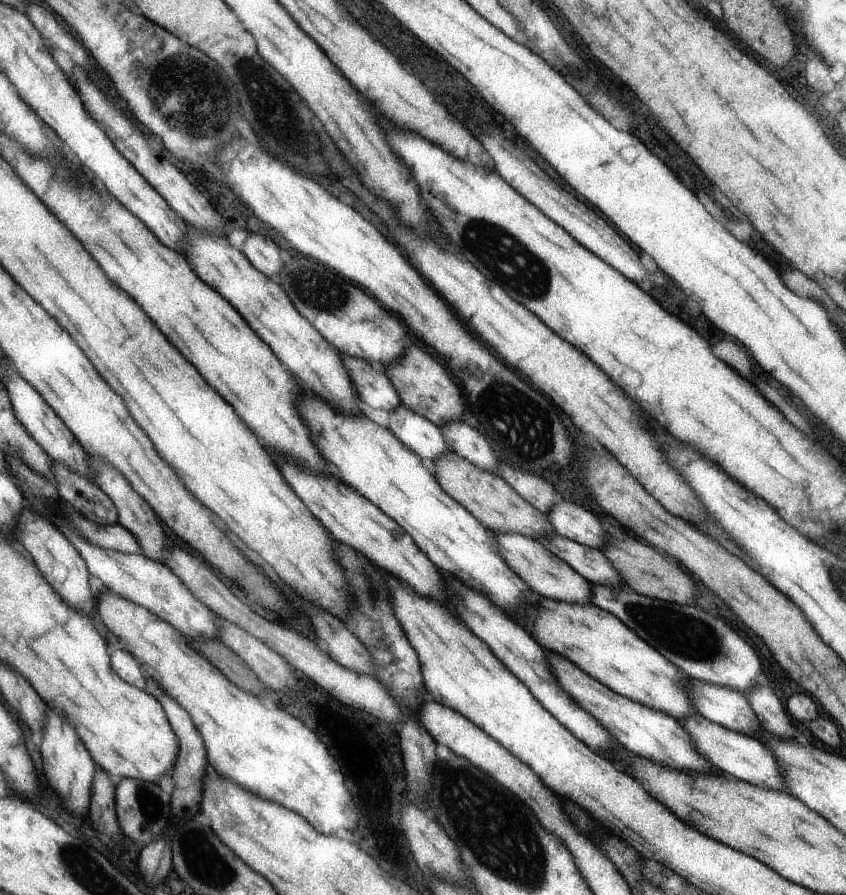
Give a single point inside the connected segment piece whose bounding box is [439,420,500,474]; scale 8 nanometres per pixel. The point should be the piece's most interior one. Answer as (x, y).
(460, 437)

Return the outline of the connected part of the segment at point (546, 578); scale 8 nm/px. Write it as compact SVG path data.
M492 530L490 532L497 540L507 564L514 566L514 570L518 570L518 574L522 574L522 578L526 578L526 582L530 582L530 586L538 590L538 594L554 598L554 600L566 600L566 602L584 602L586 598L590 598L593 602L592 584L541 542L534 541L520 533Z

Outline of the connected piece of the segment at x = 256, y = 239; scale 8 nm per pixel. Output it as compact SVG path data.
M260 234L247 236L244 240L244 254L259 271L270 277L283 265L282 258L278 254L278 246Z

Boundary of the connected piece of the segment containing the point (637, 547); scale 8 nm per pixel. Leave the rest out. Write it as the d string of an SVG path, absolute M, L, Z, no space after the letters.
M613 527L610 537L599 549L610 561L610 564L618 571L623 582L628 588L637 593L665 600L666 602L675 602L681 605L692 604L696 602L696 590L694 582L686 572L678 566L678 562L664 557L664 553L658 552L649 544L644 544L636 540L635 536L620 530L619 527Z

